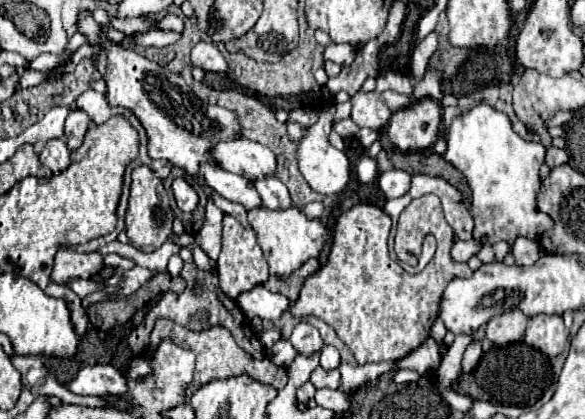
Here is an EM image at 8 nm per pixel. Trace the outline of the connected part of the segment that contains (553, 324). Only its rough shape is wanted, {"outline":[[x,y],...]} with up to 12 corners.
{"outline":[[562,316],[530,318],[524,342],[550,358],[568,342]]}

